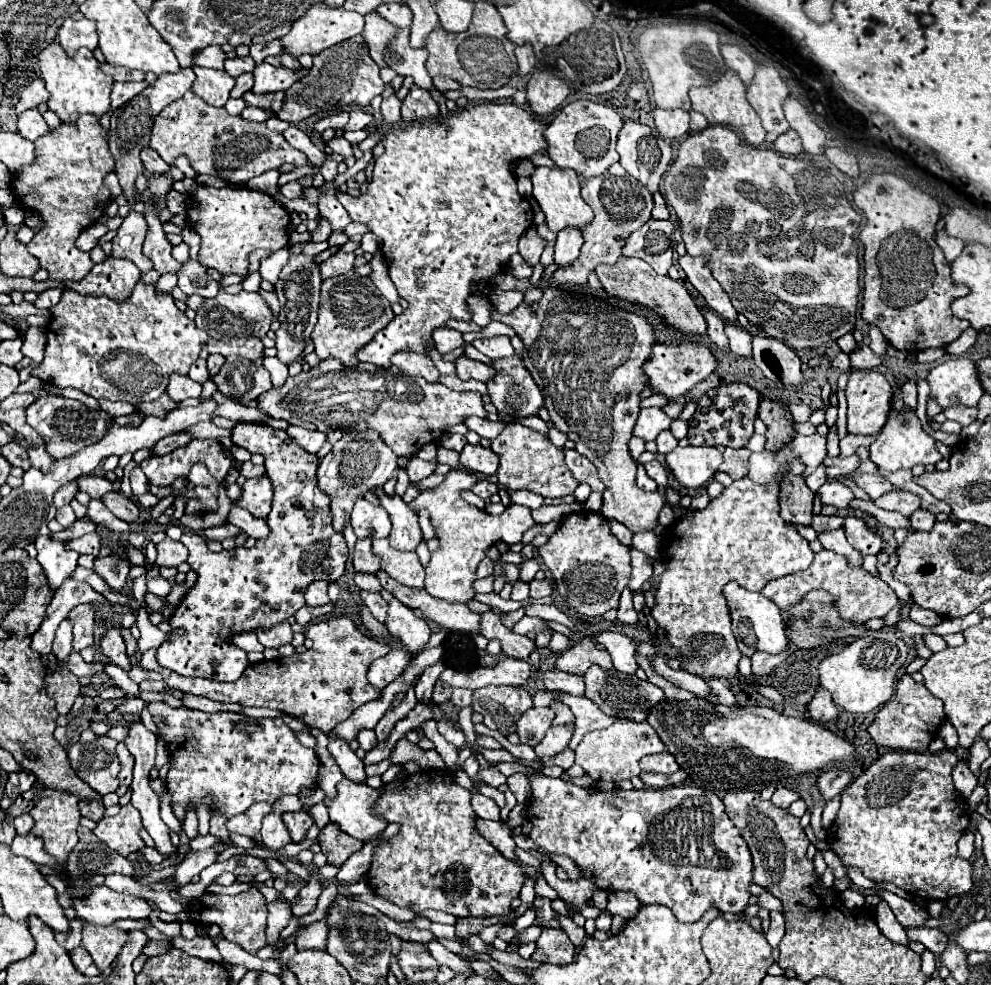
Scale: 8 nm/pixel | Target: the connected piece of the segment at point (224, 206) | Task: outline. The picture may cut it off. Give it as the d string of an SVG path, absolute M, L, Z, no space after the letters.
M199 186L191 198L187 208L187 218L193 230L201 236L201 248L197 260L207 266L215 268L219 274L241 274L245 276L249 270L249 254L257 248L265 250L279 250L289 244L289 212L281 208L269 194L251 190L247 186L241 188L211 188Z

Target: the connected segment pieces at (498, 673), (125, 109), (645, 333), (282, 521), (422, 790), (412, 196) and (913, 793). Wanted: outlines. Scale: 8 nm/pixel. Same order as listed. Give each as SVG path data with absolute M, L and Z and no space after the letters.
M503 658L493 666L479 666L475 670L459 672L453 668L445 668L439 680L447 682L449 686L477 690L487 684L509 684L509 686L523 686L531 676L531 664L527 660Z
M183 68L177 74L161 74L155 84L147 86L139 96L123 104L121 108L113 110L111 116L111 130L109 130L109 150L115 156L115 174L119 178L119 184L123 186L123 196L129 200L129 206L135 206L135 178L143 174L143 164L139 158L139 152L149 144L149 134L155 116L163 110L163 106L171 104L173 100L181 98L187 90L191 90L195 82L195 72L191 68Z
M547 286L539 302L521 302L509 314L501 314L493 308L491 320L511 326L521 338L525 346L521 360L545 396L545 408L551 416L551 422L557 430L571 436L571 440L577 440L577 452L597 466L599 476L605 482L601 514L605 518L613 518L625 524L631 532L653 530L657 536L661 536L663 526L657 524L657 514L665 506L667 498L659 492L645 492L637 488L637 462L631 458L627 446L641 410L641 392L647 386L647 374L643 372L643 364L647 362L647 358L651 358L651 348L657 342L655 326L647 320L645 314L623 308L623 304L617 298L607 296L603 288L591 290L587 286L569 290L563 290L559 286Z
M239 422L233 428L231 442L249 450L251 454L261 454L265 458L267 478L275 486L273 508L267 516L267 526L271 528L271 536L257 540L253 548L235 548L235 550L223 550L215 554L207 548L205 538L185 530L181 536L181 542L189 550L187 564L191 566L191 570L197 572L199 578L197 578L197 584L185 594L175 614L171 616L171 626L183 628L185 634L183 636L169 634L169 640L161 644L157 650L157 662L163 668L169 668L181 676L199 676L199 678L209 678L217 682L235 682L249 664L247 652L243 652L231 642L223 642L223 638L229 640L231 636L239 632L271 628L291 618L305 604L303 594L307 586L313 580L321 580L321 578L337 580L345 572L345 562L349 556L343 534L331 528L331 506L329 506L327 494L319 490L319 486L315 484L315 474L319 468L319 458L315 454L303 452L303 448L299 448L299 444L295 444L295 440L291 440L285 430L275 430L275 428L251 424L251 422Z
M423 770L423 772L419 772L419 774L407 776L407 780L403 780L399 786L387 786L387 788L383 790L383 794L379 796L379 800L375 802L373 812L375 812L375 816L381 816L383 820L395 820L395 822L399 824L399 832L397 832L391 840L387 840L387 842L375 846L375 850L373 850L373 860L371 860L371 868L369 868L369 872L367 872L367 882L369 882L369 886L371 886L379 896L387 898L389 902L393 902L393 904L397 904L397 906L401 906L401 908L411 908L411 910L415 910L415 912L423 912L423 910L427 910L427 908L433 908L433 910L443 910L443 912L447 912L447 914L461 916L461 918L463 918L463 916L499 916L499 914L507 914L507 912L511 910L511 900L519 896L519 890L521 890L521 886L523 886L523 882L525 882L525 874L523 874L523 870L521 870L515 862L507 860L501 852L497 852L497 850L477 832L477 828L475 828L475 818L477 818L477 816L475 816L475 812L471 810L473 792L467 790L467 788L463 788L463 786L459 786L451 776L453 776L453 774L449 774L447 770Z
M491 102L469 104L445 120L413 122L387 130L383 140L385 154L375 160L371 184L359 198L339 192L339 202L353 222L365 224L371 234L383 240L383 256L389 266L389 278L409 306L383 330L379 330L371 344L359 348L355 354L357 360L389 368L395 352L411 350L425 354L433 328L445 326L445 320L471 320L465 302L471 294L471 284L489 280L491 276L503 272L511 254L517 252L521 234L531 228L533 210L531 204L517 192L513 162L529 158L535 152L547 154L543 130L545 126L531 112L515 104Z
M953 750L941 752L887 752L879 756L847 788L835 822L827 828L827 844L847 866L859 868L869 880L893 882L909 894L925 900L947 900L971 890L971 864L957 856L957 840L969 828L967 800L955 792L951 770L957 764Z

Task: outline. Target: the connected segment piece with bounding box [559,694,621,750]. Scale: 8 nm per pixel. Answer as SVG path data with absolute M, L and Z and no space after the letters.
M561 694L559 698L563 704L567 704L571 708L571 712L575 714L575 736L569 742L569 748L575 750L577 744L581 742L581 738L591 732L591 730L603 730L609 728L611 724L619 722L621 718L617 716L607 716L599 710L599 706L595 702L591 702L585 696L571 696L571 694Z

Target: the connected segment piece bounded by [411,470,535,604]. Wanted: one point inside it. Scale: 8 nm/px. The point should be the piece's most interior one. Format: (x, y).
(465, 532)

